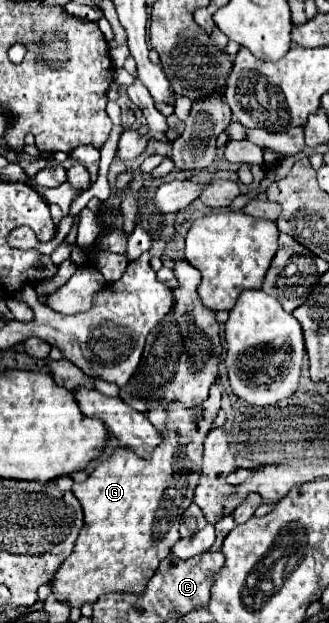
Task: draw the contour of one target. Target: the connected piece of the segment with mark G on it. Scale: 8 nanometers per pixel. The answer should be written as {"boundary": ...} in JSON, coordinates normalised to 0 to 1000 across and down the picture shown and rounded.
{"boundary":[[[650,618],[632,644],[602,657],[517,647],[498,689],[480,689],[492,708],[468,717],[450,740],[413,734],[401,721],[353,717],[255,775],[219,782],[255,817],[255,846],[219,891],[158,929],[158,949],[176,965],[249,974],[340,949],[432,952],[480,904],[547,865],[541,846],[608,772],[614,717],[669,660],[669,634],[675,624]]]}

